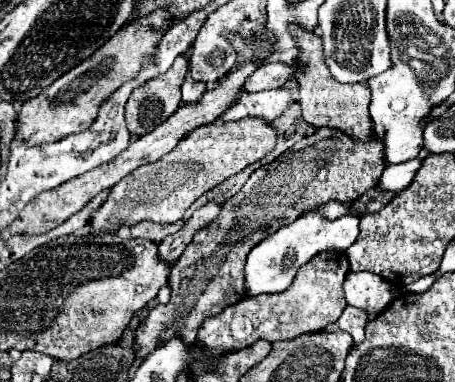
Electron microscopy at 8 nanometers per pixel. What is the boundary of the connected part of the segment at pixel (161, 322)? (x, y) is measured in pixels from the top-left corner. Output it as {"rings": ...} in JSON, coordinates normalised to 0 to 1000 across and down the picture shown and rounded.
{"rings":[[[701,335],[622,398],[604,424],[565,440],[530,503],[486,539],[468,586],[437,602],[429,628],[376,696],[376,785],[363,801],[327,806],[319,838],[297,864],[297,932],[319,942],[358,890],[376,890],[376,880],[393,880],[402,901],[424,906],[451,832],[490,817],[490,806],[543,775],[534,702],[547,654],[618,592],[679,555],[679,545],[701,545],[723,524],[780,529],[837,466],[846,440],[842,403],[842,366],[829,356],[811,372],[780,372],[741,340]]]}

